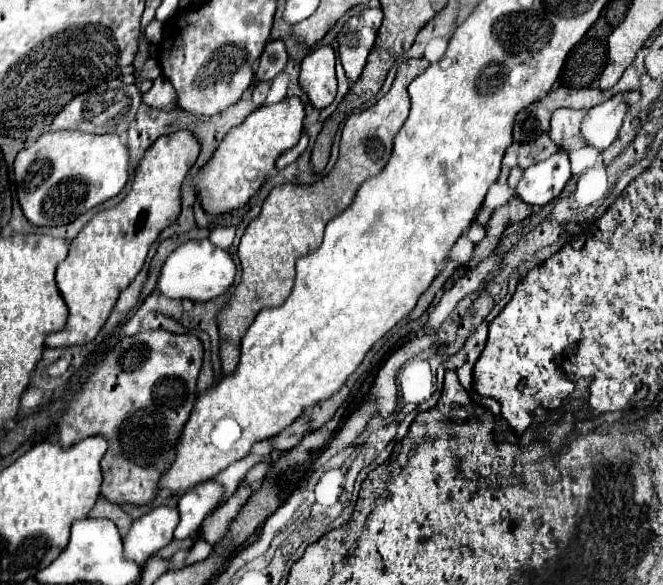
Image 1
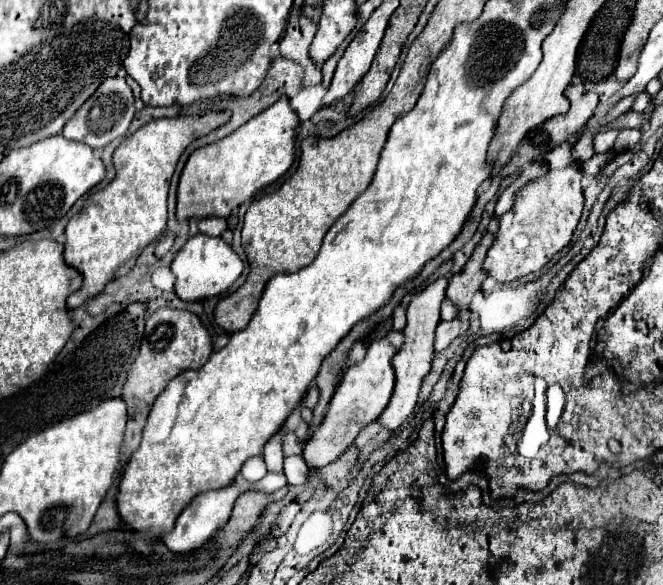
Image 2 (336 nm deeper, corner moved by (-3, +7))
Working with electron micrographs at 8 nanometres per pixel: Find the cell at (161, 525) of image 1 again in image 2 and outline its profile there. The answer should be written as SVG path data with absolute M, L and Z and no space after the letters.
M240 475L240 486L238 486L238 484L230 484L230 486L222 488L222 490L212 490L212 492L204 492L204 494L196 496L196 498L184 508L184 512L178 516L174 530L162 538L162 542L166 544L166 548L168 548L170 552L176 552L176 554L184 554L184 552L190 552L190 550L200 548L208 538L214 536L214 532L216 532L218 528L222 528L222 526L228 522L236 498L247 491L247 486L248 482Z

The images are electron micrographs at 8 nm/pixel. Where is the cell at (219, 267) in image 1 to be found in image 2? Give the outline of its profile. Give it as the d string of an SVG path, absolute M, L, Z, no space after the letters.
M196 234L180 248L180 252L172 260L172 272L176 276L174 290L184 302L196 302L210 296L218 296L234 284L234 280L242 274L242 268L242 260L222 238Z

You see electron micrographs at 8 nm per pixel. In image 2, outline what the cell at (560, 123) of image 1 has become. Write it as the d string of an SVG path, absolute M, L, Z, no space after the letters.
M568 166L566 170L548 170L542 178L526 184L518 192L514 208L498 218L500 228L482 264L490 278L500 284L514 282L520 276L540 270L556 252L570 244L584 208L580 180L580 168Z

